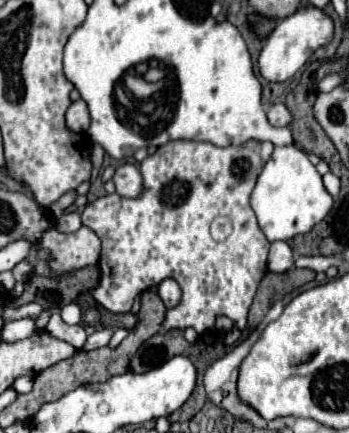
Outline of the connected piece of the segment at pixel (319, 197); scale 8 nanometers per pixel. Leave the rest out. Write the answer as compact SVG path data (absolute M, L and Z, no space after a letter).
M275 145L271 159L265 163L253 189L251 207L269 241L289 241L295 235L309 233L317 223L321 223L333 207L333 197L325 189L323 177L303 149L295 145Z

